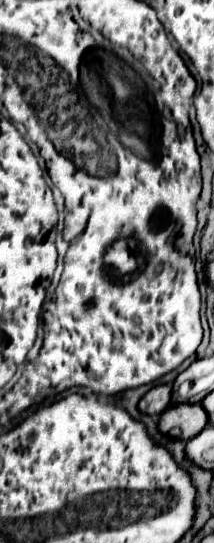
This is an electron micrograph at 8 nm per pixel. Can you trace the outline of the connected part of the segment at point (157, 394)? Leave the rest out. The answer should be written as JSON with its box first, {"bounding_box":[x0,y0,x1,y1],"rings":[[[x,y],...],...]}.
{"bounding_box":[138,386,172,416],"rings":[[[154,386],[150,392],[146,392],[146,394],[142,396],[142,400],[138,402],[138,410],[140,410],[142,414],[148,414],[148,416],[160,414],[162,410],[168,408],[170,392],[172,392],[170,386]]]}

